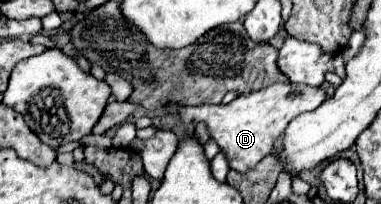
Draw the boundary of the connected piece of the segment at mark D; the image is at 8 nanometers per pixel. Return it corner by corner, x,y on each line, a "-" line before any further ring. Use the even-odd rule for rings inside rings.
272,84
260,92
250,92
238,96
230,104
218,106
190,106
178,108
176,114
182,124
204,122
208,126
210,138
220,146
220,152
226,154
230,168
236,172
252,170
264,156
274,150
276,138
280,138
286,126
300,116
302,112
316,110
326,100
322,88
312,88
306,84

